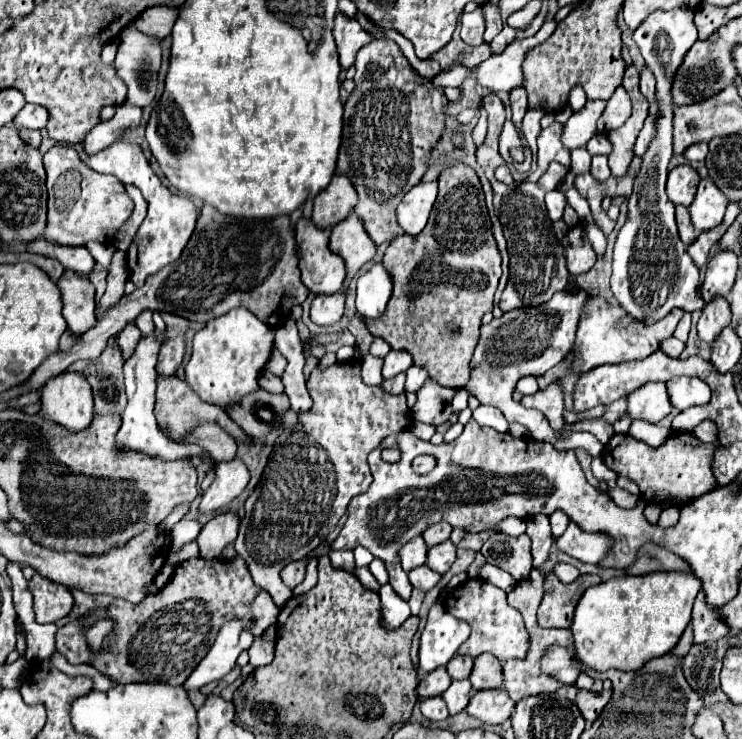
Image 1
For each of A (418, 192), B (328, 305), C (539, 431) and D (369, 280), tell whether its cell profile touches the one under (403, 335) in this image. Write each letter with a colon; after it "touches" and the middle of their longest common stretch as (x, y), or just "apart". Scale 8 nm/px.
A: touches (428, 216)
B: apart
C: touches (472, 356)
D: touches (390, 294)

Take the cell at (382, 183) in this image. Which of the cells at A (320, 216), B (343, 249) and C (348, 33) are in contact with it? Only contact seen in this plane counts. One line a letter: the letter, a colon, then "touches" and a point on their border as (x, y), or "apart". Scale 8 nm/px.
A: touches (353, 188)
B: touches (364, 228)
C: touches (360, 48)

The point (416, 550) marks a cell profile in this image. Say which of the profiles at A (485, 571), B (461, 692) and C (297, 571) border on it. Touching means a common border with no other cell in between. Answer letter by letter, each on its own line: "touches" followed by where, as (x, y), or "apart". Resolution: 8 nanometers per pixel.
A: apart
B: apart
C: apart

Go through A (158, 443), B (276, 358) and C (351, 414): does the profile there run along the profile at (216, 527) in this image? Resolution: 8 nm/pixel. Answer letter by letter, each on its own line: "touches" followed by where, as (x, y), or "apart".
A: apart
B: apart
C: touches (238, 532)

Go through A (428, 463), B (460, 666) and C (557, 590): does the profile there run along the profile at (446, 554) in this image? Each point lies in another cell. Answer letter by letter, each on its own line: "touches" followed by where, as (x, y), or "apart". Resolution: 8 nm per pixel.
A: apart
B: apart
C: apart

